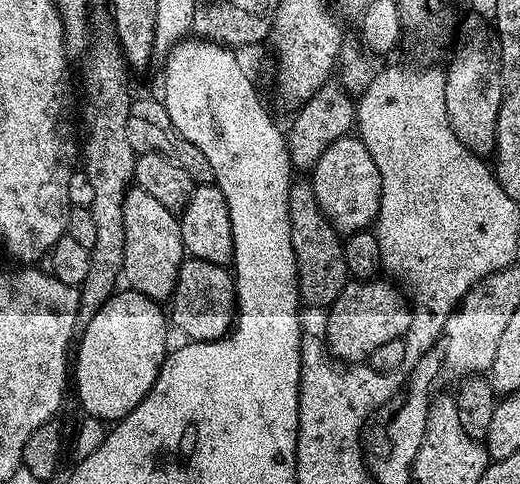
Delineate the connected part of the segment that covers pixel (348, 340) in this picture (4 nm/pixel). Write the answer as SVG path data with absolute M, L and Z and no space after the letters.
M348 281L341 296L337 296L337 300L330 306L325 345L332 359L340 363L370 359L371 353L381 348L381 344L389 344L389 340L403 338L409 332L413 307L408 295L394 281L379 281Z

